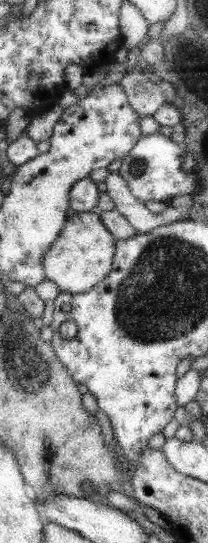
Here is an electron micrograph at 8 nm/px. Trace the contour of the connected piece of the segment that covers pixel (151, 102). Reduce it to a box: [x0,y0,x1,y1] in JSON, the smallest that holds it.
[118,69,166,117]

